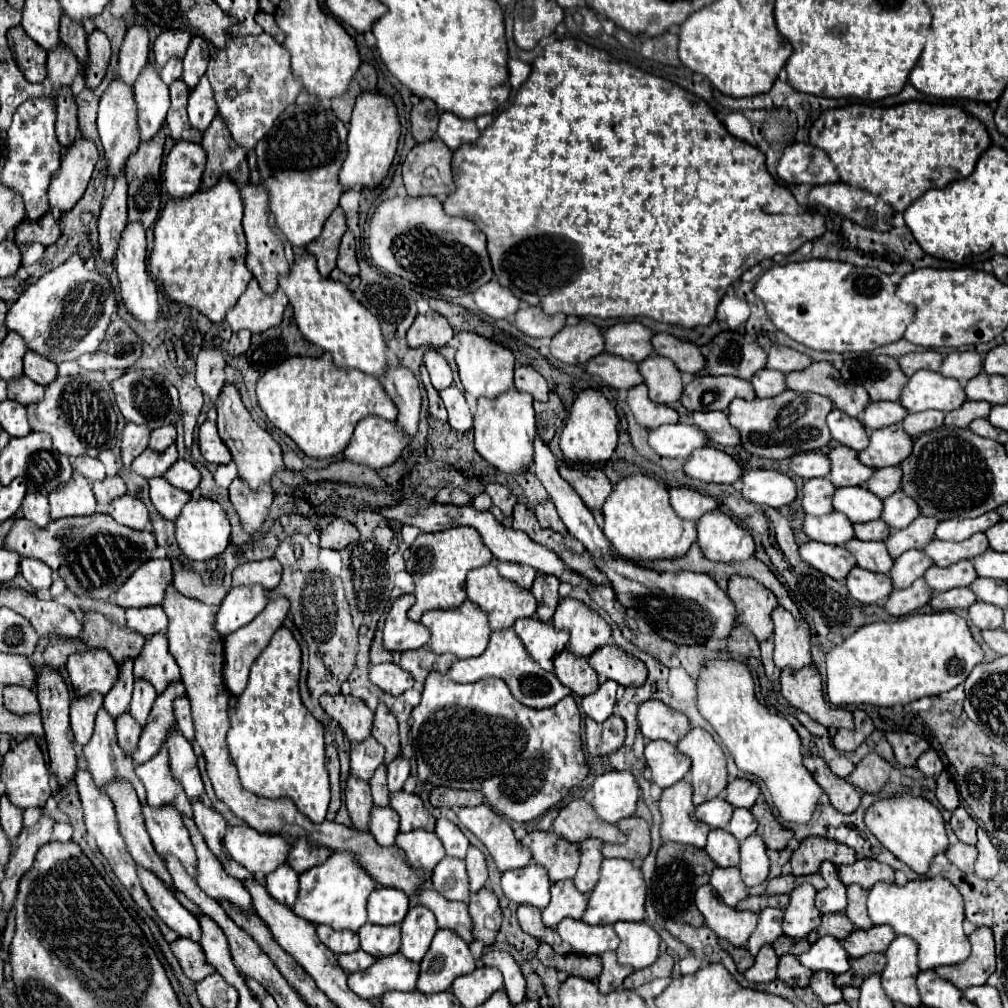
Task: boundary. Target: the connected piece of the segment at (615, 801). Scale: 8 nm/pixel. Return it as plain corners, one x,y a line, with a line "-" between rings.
612,770
604,772
594,780
592,794
592,804
596,806
600,818
616,824
618,820
632,816
636,812
640,786
632,772

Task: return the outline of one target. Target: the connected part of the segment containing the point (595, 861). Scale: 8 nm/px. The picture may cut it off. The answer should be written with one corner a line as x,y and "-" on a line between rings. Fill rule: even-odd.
586,840
580,844
582,846
582,858
580,858
580,868
578,874
574,878
574,884
580,892
592,892
592,888
596,886
598,878
600,878
600,866
602,866
602,846
604,842
600,840

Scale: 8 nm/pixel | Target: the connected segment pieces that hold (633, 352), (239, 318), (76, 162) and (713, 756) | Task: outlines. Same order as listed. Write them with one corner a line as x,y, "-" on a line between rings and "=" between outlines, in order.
636,320
620,322
604,332
606,350
632,362
642,362
654,354
652,336
654,332
=
252,278
246,292
238,298
236,306
228,310
226,320
230,322
234,334
244,328
252,334
258,334
282,322
282,312
286,304
288,298
282,288
278,288
274,294
264,294
256,278
=
78,138
68,146
60,156
60,170
52,176
48,196
50,208
58,208
60,212
70,210
84,194
92,170
98,162
98,150
94,140
=
692,728
678,742
678,748
692,758
690,774
694,786
694,804
698,806
720,796
728,784
728,770
724,752
714,738
702,728

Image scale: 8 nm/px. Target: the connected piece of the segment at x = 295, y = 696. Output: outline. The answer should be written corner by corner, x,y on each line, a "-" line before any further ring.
278,628
270,644
252,664
250,680
242,696
238,698
238,708
230,716
232,728
228,732
228,748
240,774
240,782
246,790
264,798
290,798
302,814
312,822
324,822
326,808
330,802
328,772
324,768
324,726
306,710
298,692
300,676
300,646
288,628

